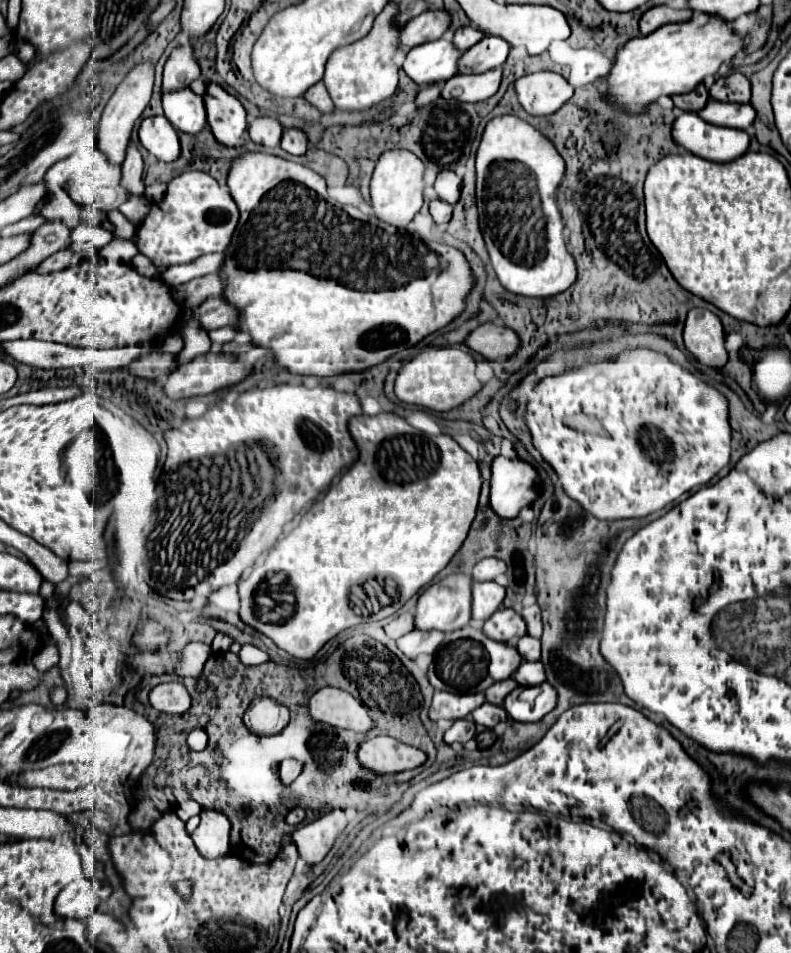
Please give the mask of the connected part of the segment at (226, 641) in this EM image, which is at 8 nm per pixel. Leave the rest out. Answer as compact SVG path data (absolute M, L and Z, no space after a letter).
M218 633L218 635L214 637L214 641L212 641L212 649L214 649L216 653L218 653L218 651L228 651L232 643L234 643L232 637L228 637L228 635L224 635L224 633Z

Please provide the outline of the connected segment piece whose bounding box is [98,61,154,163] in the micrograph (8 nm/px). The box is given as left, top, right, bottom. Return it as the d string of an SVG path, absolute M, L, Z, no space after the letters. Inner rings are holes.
M142 61L142 63L134 65L128 71L124 81L118 85L114 95L110 97L110 101L108 101L108 105L106 105L104 113L102 113L102 121L98 125L98 147L110 157L110 161L114 161L114 163L124 161L126 145L130 141L130 131L134 127L134 121L146 109L146 105L148 105L148 101L152 97L152 87L154 87L154 63Z

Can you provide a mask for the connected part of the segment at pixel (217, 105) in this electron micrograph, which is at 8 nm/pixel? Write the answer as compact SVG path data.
M206 83L204 107L208 113L208 123L222 145L228 147L244 145L242 133L248 127L246 111L234 95L230 95L218 83Z

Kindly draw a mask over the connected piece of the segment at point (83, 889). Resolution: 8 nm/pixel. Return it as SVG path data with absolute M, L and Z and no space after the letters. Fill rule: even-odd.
M80 877L58 893L54 901L54 913L62 919L86 921L96 911L96 905L98 897L94 893L94 881Z

